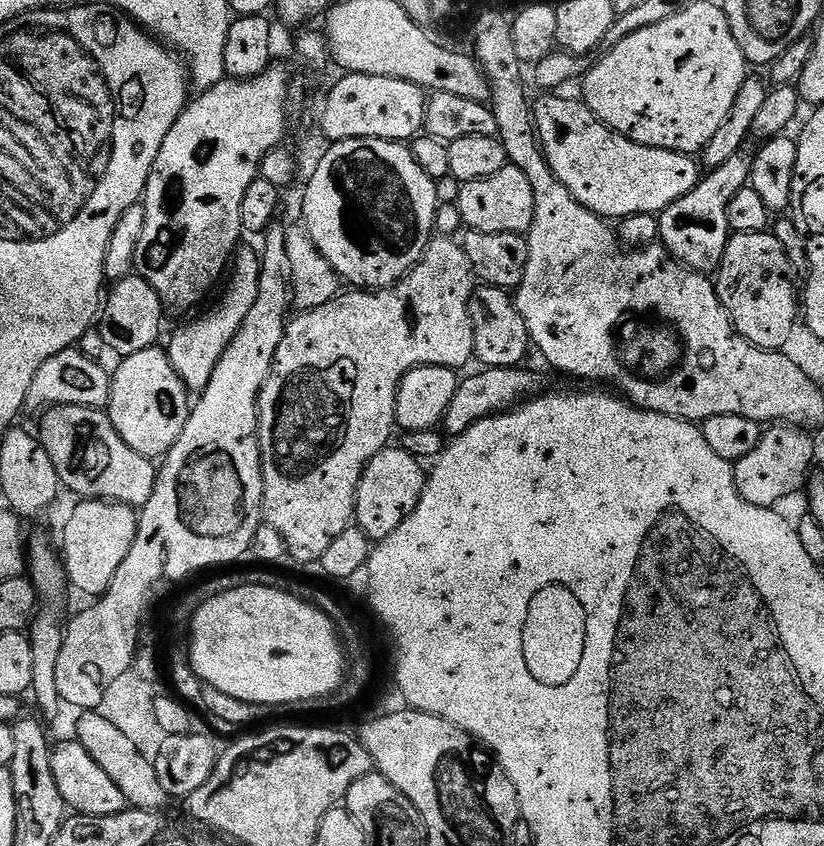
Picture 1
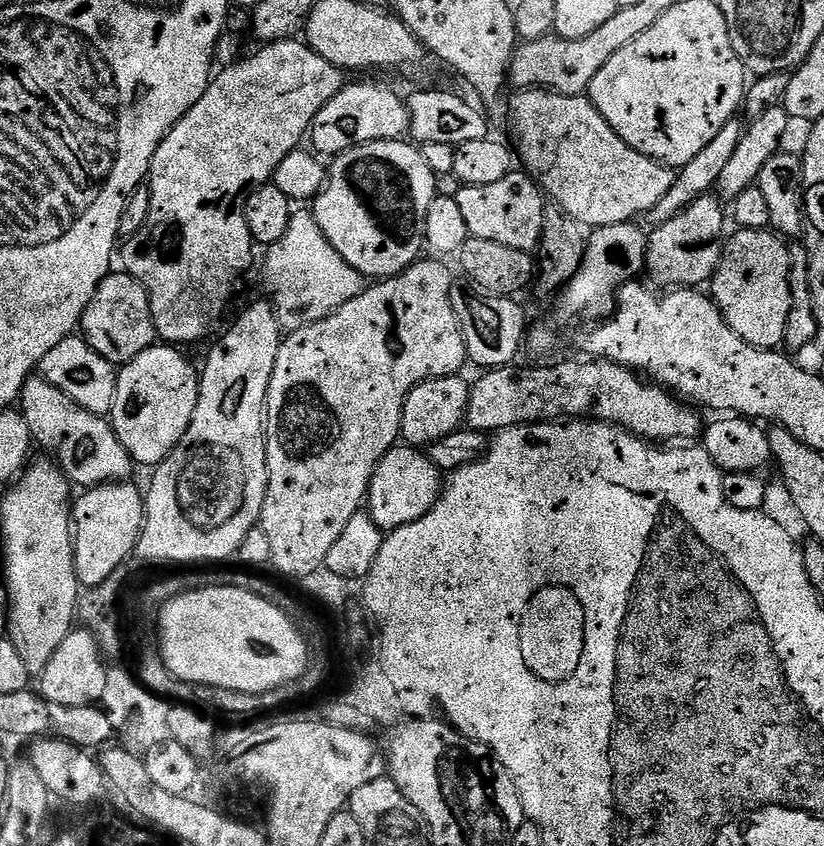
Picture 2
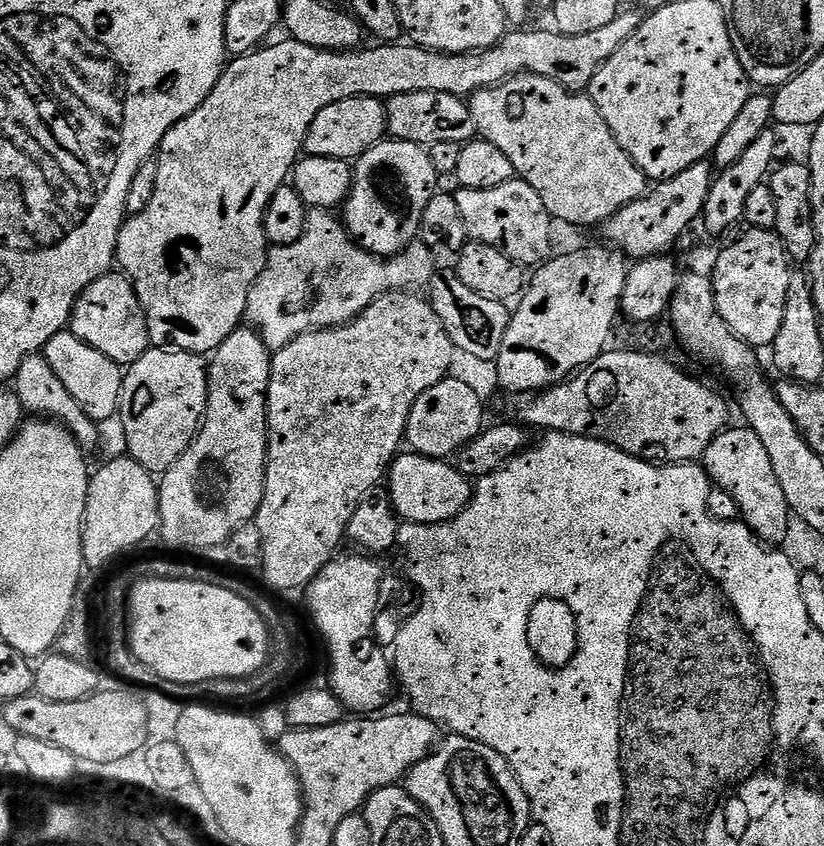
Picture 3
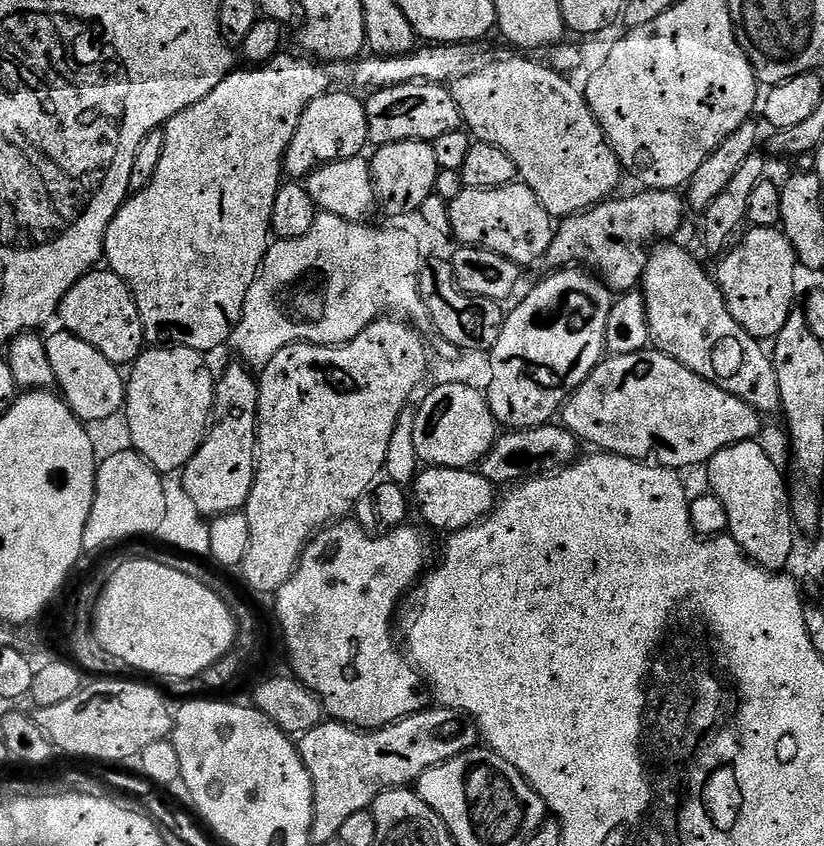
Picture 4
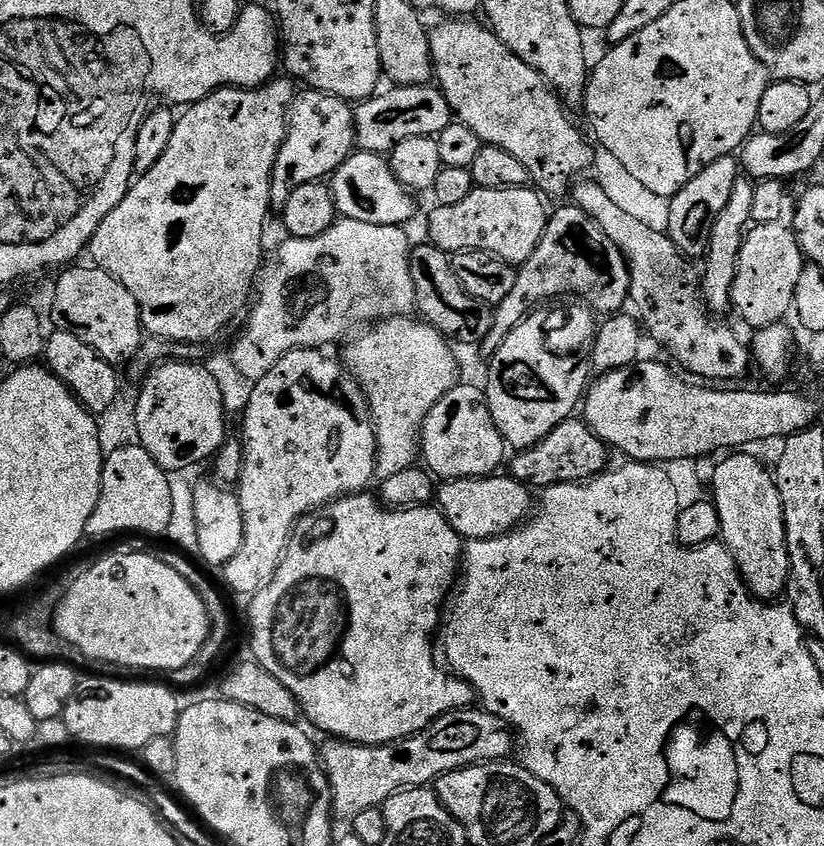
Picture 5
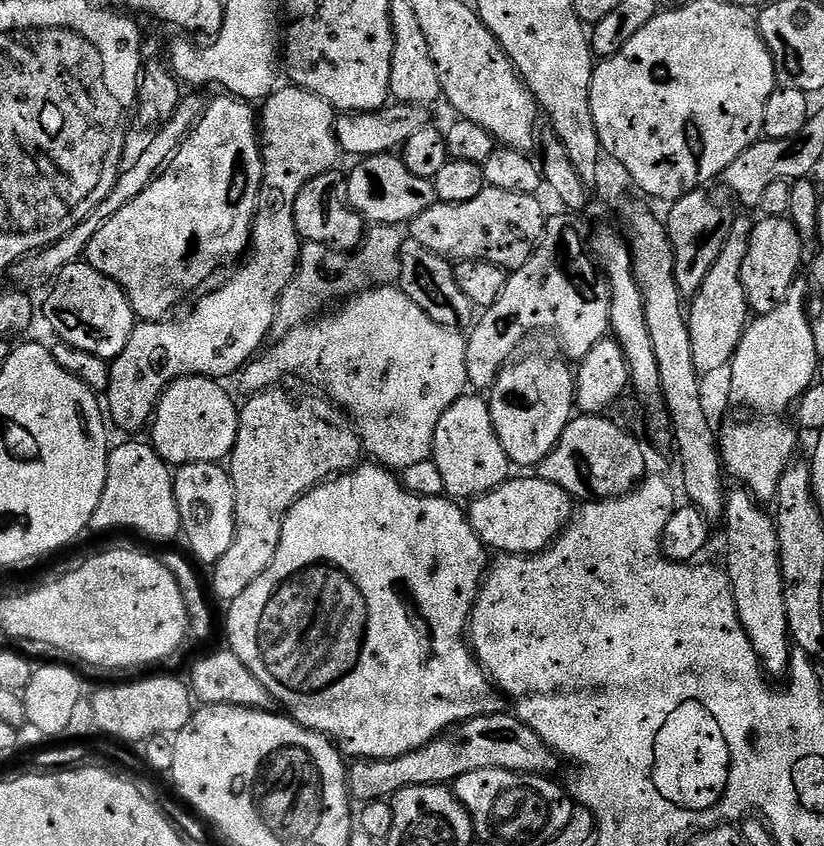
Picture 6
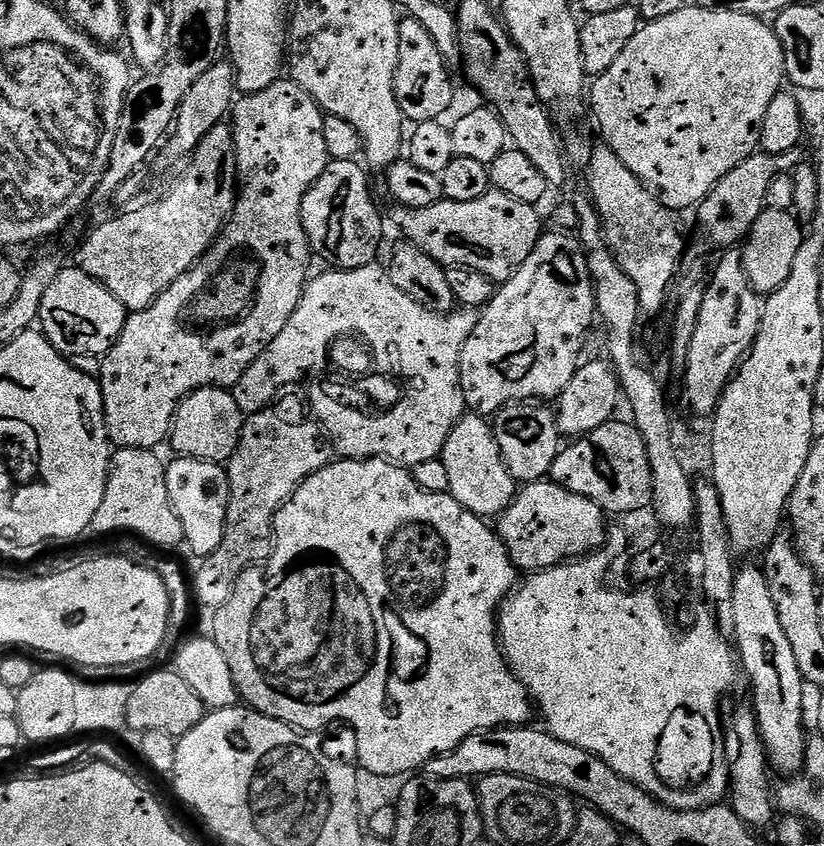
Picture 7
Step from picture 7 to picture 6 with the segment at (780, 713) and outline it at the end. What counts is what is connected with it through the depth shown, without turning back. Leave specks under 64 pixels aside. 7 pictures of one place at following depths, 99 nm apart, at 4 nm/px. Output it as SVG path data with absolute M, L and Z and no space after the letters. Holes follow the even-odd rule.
M747 490L729 491L724 505L722 527L728 531L728 581L734 594L738 618L762 661L769 677L787 677L792 662L784 579L780 569L780 543L776 521L763 512L755 496Z

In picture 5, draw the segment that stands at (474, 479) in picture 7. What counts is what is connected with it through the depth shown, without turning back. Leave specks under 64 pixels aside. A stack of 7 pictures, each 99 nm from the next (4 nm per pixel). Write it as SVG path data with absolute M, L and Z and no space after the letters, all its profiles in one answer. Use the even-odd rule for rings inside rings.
M457 383L440 399L438 406L430 410L420 433L422 460L433 477L445 480L465 480L479 476L491 476L501 471L506 445L502 434L494 426L488 398L483 387Z

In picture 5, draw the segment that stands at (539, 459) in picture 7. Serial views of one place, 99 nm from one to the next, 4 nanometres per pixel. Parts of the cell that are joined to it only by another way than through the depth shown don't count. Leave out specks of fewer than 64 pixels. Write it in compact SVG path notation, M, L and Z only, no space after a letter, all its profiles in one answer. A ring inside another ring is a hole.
M583 302L569 304L568 312L556 306L533 311L491 353L486 395L494 426L509 449L529 448L546 438L554 426L573 419L586 395L598 316Z

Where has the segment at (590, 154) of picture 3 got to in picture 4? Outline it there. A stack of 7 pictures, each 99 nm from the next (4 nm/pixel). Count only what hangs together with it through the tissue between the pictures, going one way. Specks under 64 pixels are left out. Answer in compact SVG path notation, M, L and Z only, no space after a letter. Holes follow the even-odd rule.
M512 54L505 60L496 60L479 70L453 80L450 87L454 102L458 102L461 121L467 131L481 144L498 146L514 158L517 177L542 202L553 218L567 218L586 212L604 203L620 184L620 160L604 138L600 124L594 118L583 91L571 84L567 75L553 70L547 63L535 64L523 60L523 55Z

